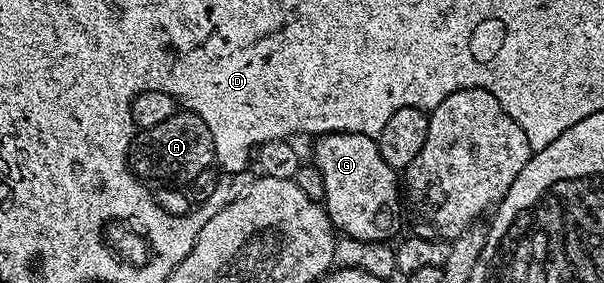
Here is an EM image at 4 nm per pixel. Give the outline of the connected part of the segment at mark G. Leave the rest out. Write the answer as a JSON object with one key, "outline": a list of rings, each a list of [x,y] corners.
{"outline":[[[325,132],[322,136],[317,137],[313,141],[314,157],[312,163],[315,168],[320,170],[320,178],[324,180],[324,207],[330,223],[334,225],[335,229],[341,235],[351,236],[352,238],[360,238],[364,242],[376,242],[381,240],[383,242],[389,241],[389,236],[394,236],[398,232],[398,223],[403,223],[404,220],[404,200],[400,195],[400,176],[399,173],[392,166],[388,166],[388,162],[384,162],[384,158],[380,158],[380,150],[378,149],[378,141],[375,137],[365,136],[364,134],[352,134],[351,132]]]}

